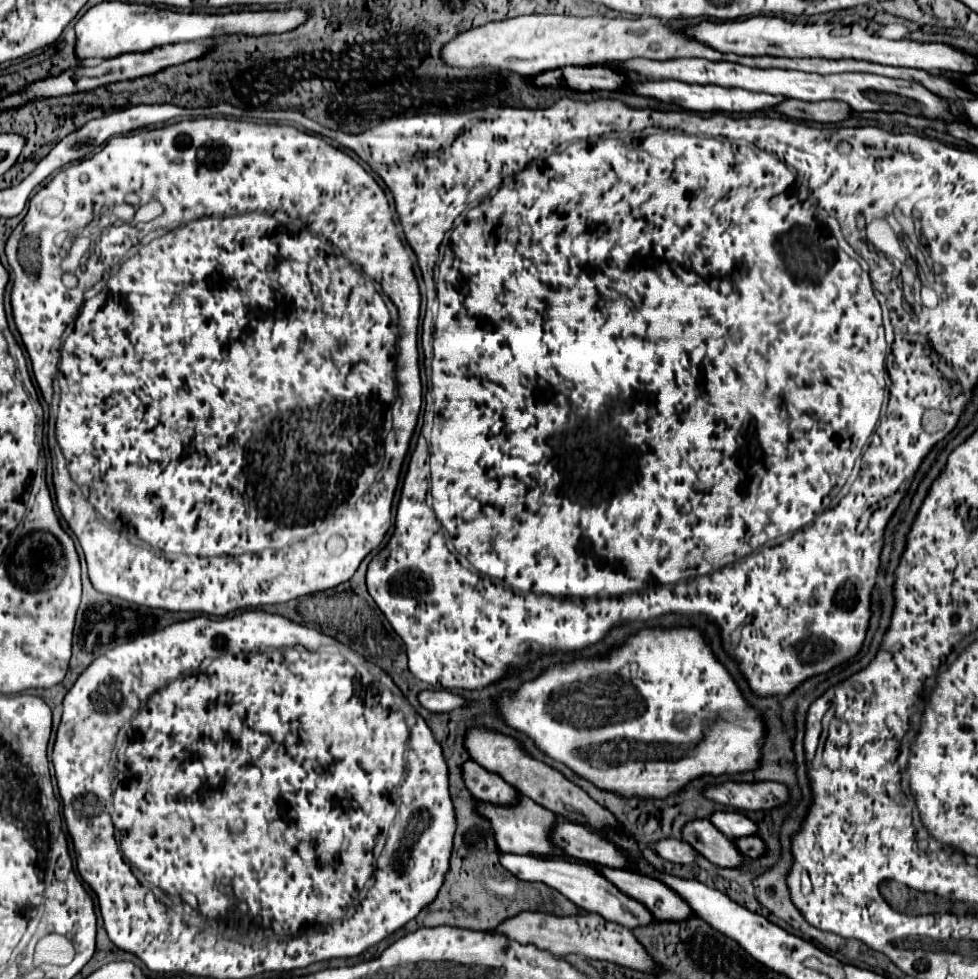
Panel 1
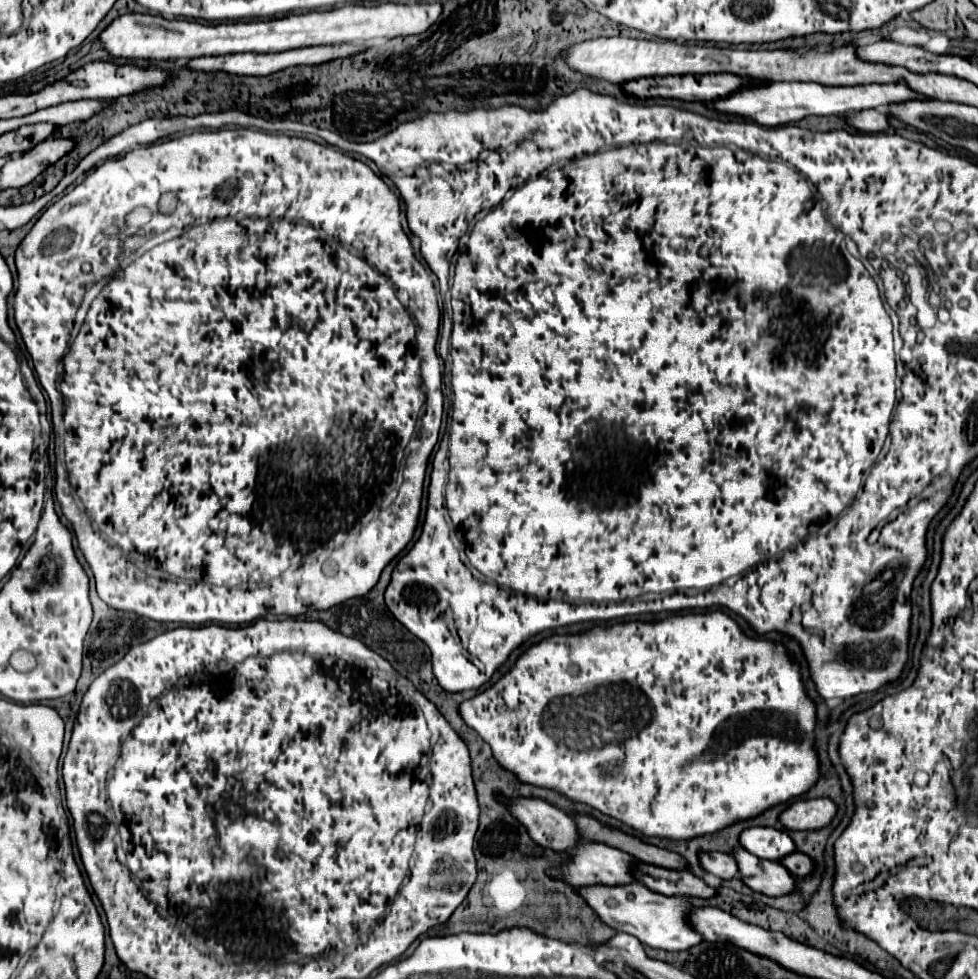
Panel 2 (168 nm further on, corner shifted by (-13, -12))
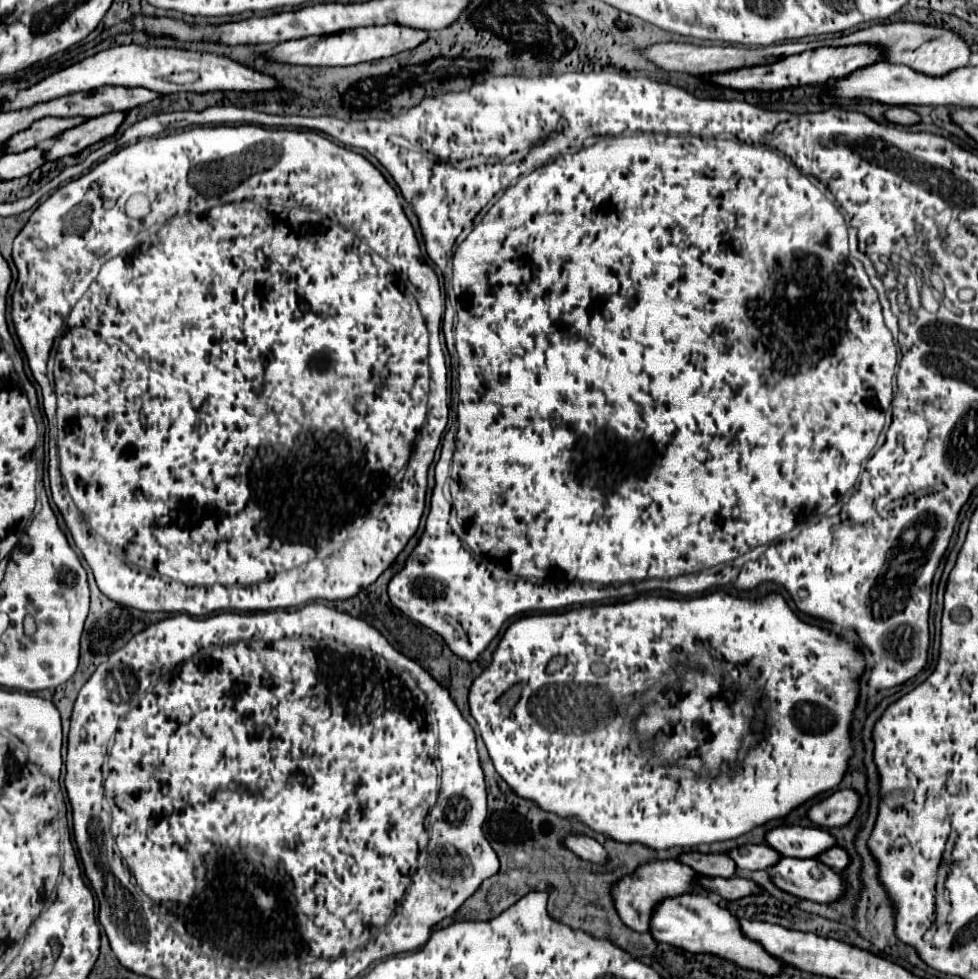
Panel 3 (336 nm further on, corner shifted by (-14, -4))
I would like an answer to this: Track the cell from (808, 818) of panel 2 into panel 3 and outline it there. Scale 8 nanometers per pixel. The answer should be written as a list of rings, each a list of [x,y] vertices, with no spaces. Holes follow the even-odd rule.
[[[841,789],[813,805],[809,809],[809,819],[819,827],[843,827],[855,817],[859,805],[859,793],[855,793],[853,789]]]

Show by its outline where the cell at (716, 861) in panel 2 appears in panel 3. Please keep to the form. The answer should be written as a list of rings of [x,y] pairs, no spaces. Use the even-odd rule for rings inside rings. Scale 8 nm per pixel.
[[[743,845],[735,847],[731,853],[731,859],[737,863],[739,869],[769,869],[775,865],[775,861],[781,859],[781,853],[771,849],[769,845]]]

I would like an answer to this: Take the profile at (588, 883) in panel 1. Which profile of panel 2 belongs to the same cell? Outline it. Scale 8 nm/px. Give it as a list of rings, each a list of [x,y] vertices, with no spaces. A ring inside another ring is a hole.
[[[640,883],[618,885],[618,889],[578,889],[578,895],[582,895],[592,911],[598,913],[602,923],[610,925],[614,931],[626,931],[634,935],[648,947],[684,951],[702,941],[700,935],[686,925],[686,911],[690,909],[688,901],[654,893]]]

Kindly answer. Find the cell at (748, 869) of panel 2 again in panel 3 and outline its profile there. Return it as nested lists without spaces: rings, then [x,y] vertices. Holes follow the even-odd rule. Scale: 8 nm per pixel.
[[[783,857],[775,867],[771,867],[769,873],[779,889],[815,903],[833,903],[847,893],[845,879],[817,859]],[[813,867],[819,867],[825,877],[813,879],[809,873]]]

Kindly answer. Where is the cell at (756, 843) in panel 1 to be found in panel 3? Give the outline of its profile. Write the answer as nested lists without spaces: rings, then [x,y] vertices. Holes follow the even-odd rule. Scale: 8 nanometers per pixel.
[[[831,847],[831,849],[827,849],[825,853],[819,855],[819,861],[825,863],[825,865],[829,865],[835,871],[843,871],[851,863],[851,859],[849,859],[849,855],[847,855],[847,851],[843,847]]]

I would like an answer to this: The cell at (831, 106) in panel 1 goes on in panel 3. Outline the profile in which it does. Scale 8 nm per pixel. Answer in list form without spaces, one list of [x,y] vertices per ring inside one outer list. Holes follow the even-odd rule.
[[[889,107],[885,111],[885,117],[891,121],[891,123],[897,123],[897,125],[915,125],[915,123],[921,123],[921,117],[907,109],[907,107]]]

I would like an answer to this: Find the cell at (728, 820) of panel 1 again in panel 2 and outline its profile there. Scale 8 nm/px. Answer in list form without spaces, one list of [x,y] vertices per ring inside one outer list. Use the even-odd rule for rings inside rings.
[[[748,827],[740,833],[740,845],[760,859],[782,859],[794,851],[794,843],[784,829]]]

